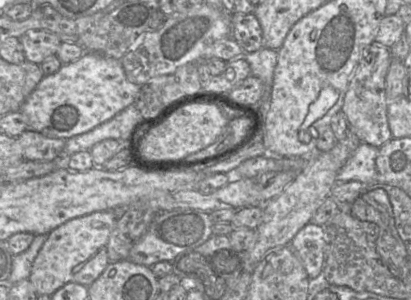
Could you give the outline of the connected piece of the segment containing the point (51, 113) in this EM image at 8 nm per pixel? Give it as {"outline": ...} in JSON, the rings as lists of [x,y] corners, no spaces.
{"outline":[[[85,52],[78,60],[63,64],[56,73],[44,76],[19,111],[28,118],[30,130],[49,138],[69,139],[109,121],[122,110],[134,104],[140,87],[141,85],[134,84],[127,79],[121,60]]]}

